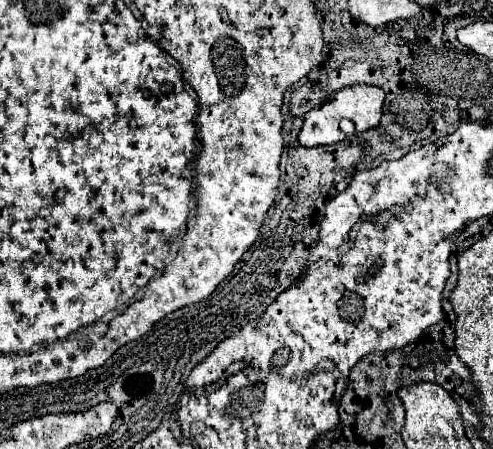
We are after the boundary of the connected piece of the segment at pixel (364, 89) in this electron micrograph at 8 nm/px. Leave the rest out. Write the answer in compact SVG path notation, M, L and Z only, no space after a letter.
M358 84L358 86L348 86L346 90L338 90L334 94L330 94L322 106L316 106L314 110L310 110L304 116L304 126L300 130L298 142L302 146L324 146L324 144L336 144L340 140L344 140L344 132L338 128L338 122L342 118L350 118L356 126L356 132L364 132L370 128L376 128L380 124L380 116L382 116L382 104L384 104L384 90L378 86L370 86L370 84Z

